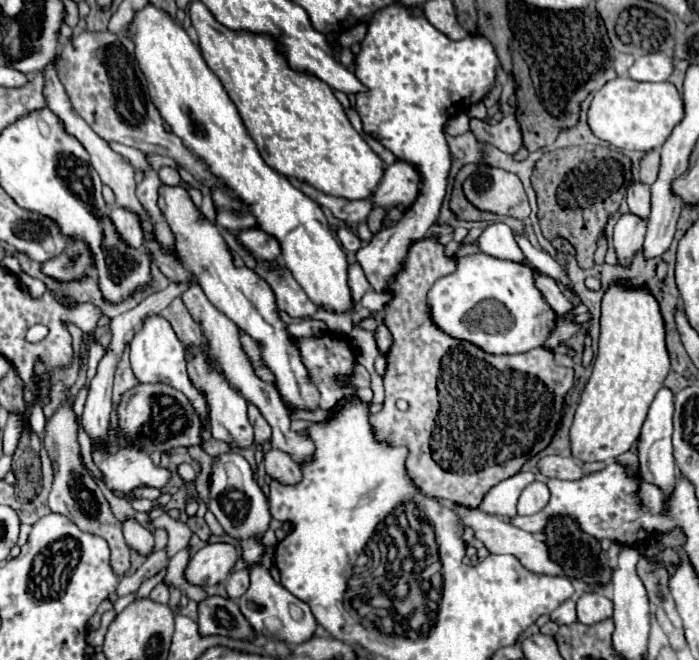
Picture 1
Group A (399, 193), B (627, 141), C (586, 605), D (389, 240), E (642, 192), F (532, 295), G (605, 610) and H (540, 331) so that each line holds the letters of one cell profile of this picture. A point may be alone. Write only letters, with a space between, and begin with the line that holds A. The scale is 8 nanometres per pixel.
A
B
C G
D
E
F H

